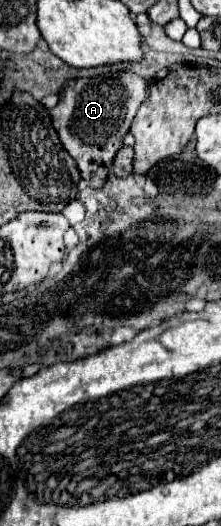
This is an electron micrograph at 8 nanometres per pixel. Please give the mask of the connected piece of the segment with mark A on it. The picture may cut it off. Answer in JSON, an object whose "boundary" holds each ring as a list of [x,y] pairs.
{"boundary":[[[122,69],[114,75],[110,73],[110,75],[72,79],[58,93],[60,101],[50,111],[54,129],[64,149],[76,161],[82,173],[82,179],[92,189],[104,187],[112,169],[114,155],[124,147],[122,139],[130,131],[130,123],[134,115],[138,113],[138,107],[146,103],[148,87],[150,87],[150,81],[146,77],[140,77],[130,69]]]}

